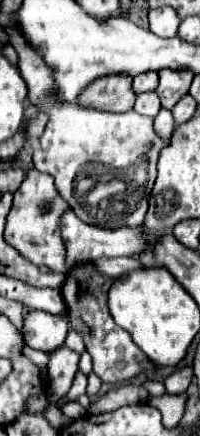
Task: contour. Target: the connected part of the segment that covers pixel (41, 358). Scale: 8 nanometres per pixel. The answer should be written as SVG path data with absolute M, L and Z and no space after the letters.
M29 346L23 347L23 354L27 356L32 362L34 362L41 369L47 368L49 358L44 352L33 350Z

